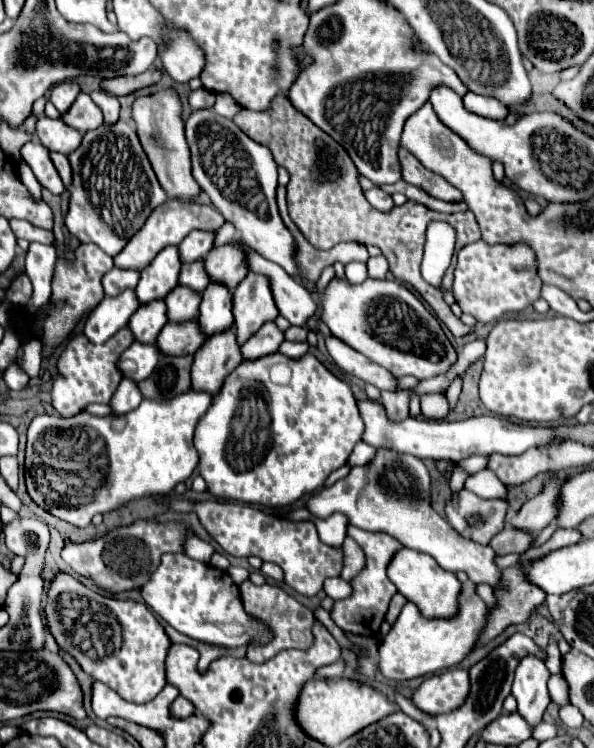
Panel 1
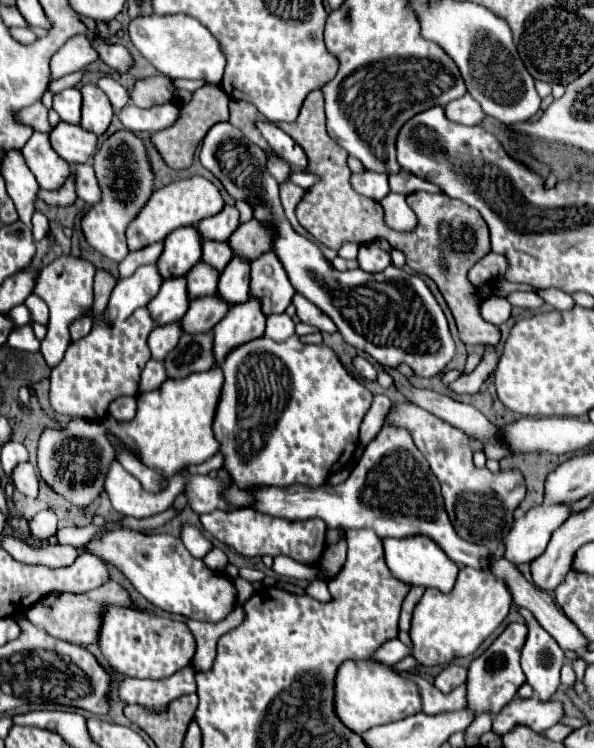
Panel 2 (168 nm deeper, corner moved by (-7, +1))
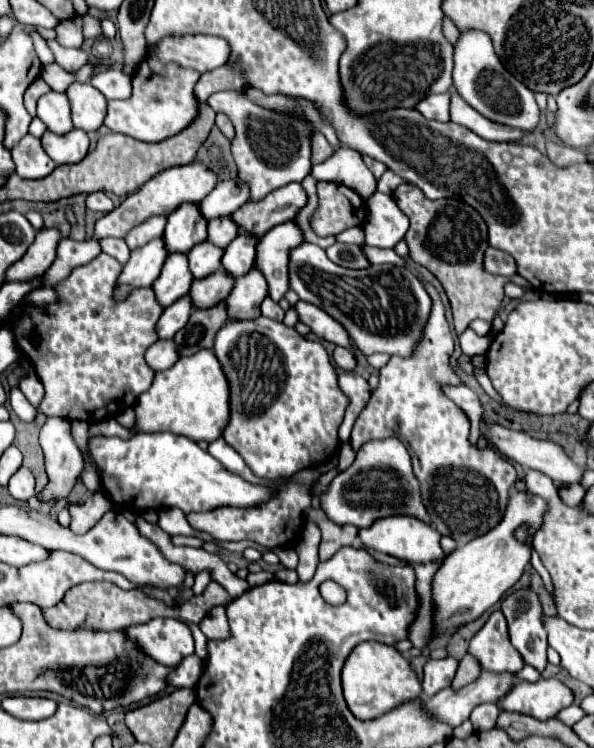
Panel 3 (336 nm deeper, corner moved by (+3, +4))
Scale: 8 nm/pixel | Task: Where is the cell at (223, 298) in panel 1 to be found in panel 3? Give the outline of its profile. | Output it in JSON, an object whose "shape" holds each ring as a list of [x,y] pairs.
{"shape":[[[239,234],[227,248],[223,254],[223,268],[231,274],[231,276],[243,276],[253,268],[253,258],[257,254],[255,246],[257,246],[259,238],[249,238],[249,234]]]}

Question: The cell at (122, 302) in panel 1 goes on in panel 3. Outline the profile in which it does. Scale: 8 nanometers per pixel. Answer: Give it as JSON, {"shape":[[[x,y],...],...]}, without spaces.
{"shape":[[[155,238],[133,250],[129,262],[123,266],[123,274],[119,276],[115,296],[127,296],[137,286],[151,286],[157,280],[167,254],[163,238]]]}

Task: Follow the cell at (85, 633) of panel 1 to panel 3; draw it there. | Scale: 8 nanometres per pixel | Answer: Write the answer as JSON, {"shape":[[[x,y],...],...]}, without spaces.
{"shape":[[[155,618],[143,626],[127,628],[127,634],[145,654],[165,666],[175,666],[195,652],[191,628],[175,618]]]}

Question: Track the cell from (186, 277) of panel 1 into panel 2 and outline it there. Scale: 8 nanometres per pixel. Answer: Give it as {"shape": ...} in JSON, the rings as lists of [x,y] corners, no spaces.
{"shape":[[[205,241],[203,243],[201,261],[207,261],[211,267],[215,267],[217,273],[221,273],[231,259],[233,259],[233,253],[225,241],[223,243],[219,243],[219,241]]]}

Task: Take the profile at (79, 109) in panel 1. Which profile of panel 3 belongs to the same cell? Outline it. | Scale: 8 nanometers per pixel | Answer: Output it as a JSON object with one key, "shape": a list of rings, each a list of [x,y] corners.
{"shape":[[[73,82],[65,94],[71,104],[73,126],[85,132],[99,130],[99,126],[105,120],[105,110],[107,110],[105,96],[99,90],[95,90],[89,82],[85,84]]]}

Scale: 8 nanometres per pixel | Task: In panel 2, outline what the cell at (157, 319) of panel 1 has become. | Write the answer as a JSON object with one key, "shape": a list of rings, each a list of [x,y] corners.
{"shape":[[[175,277],[175,279],[163,281],[159,293],[151,299],[147,309],[155,325],[169,325],[183,317],[183,313],[187,311],[187,305],[189,305],[189,297],[187,297],[185,277]]]}

